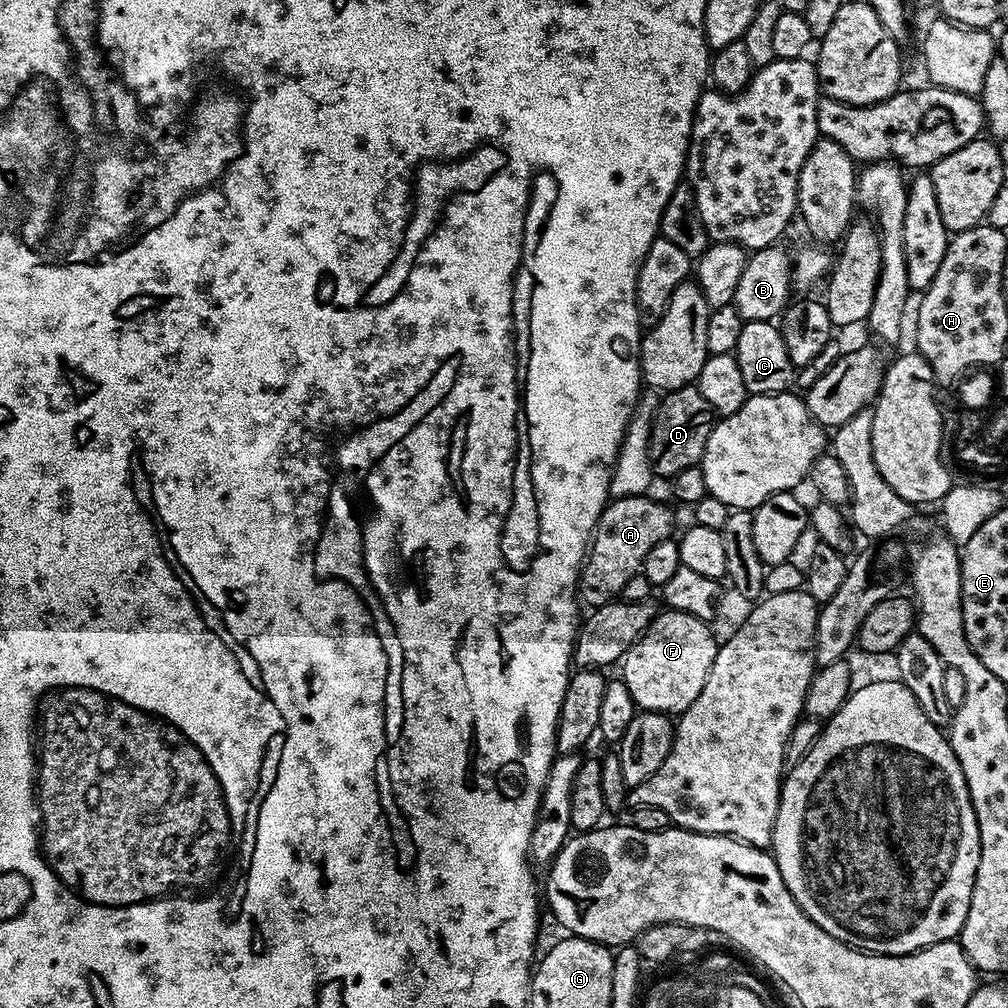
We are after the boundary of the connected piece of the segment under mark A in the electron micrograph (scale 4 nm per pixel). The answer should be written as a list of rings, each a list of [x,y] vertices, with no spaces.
[[[648,494],[622,496],[604,507],[604,513],[592,533],[578,581],[579,599],[589,609],[601,608],[603,604],[617,599],[623,593],[626,582],[630,582],[630,578],[643,569],[650,550],[673,535],[671,510],[650,497]]]

